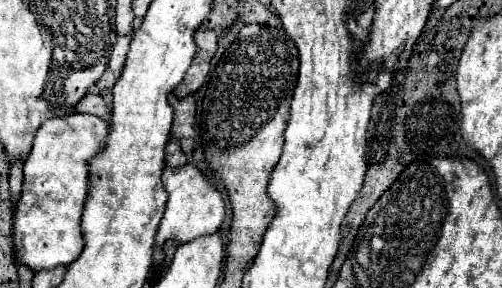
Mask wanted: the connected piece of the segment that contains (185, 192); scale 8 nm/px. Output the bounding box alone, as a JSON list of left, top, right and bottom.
[154,163,226,267]

